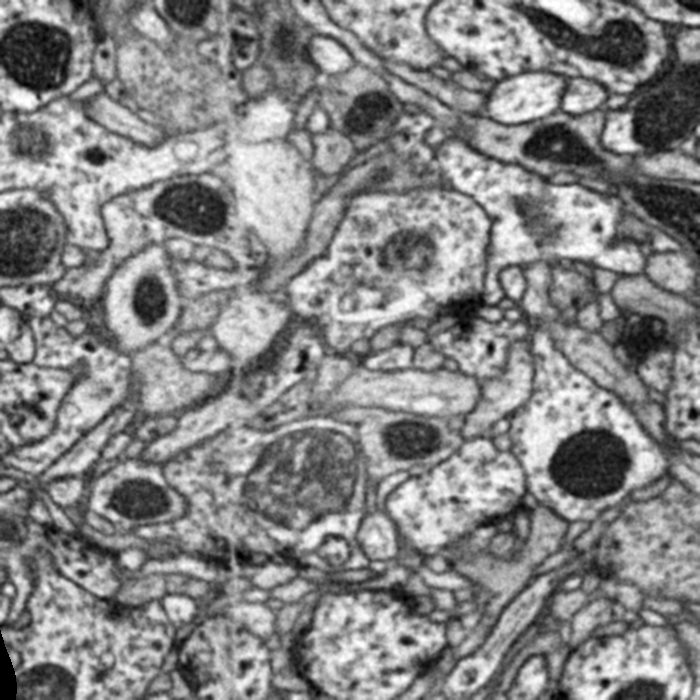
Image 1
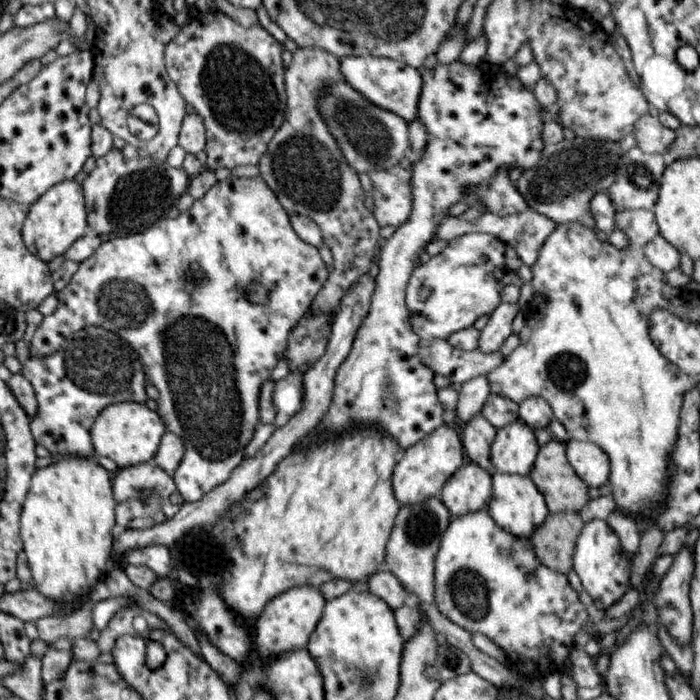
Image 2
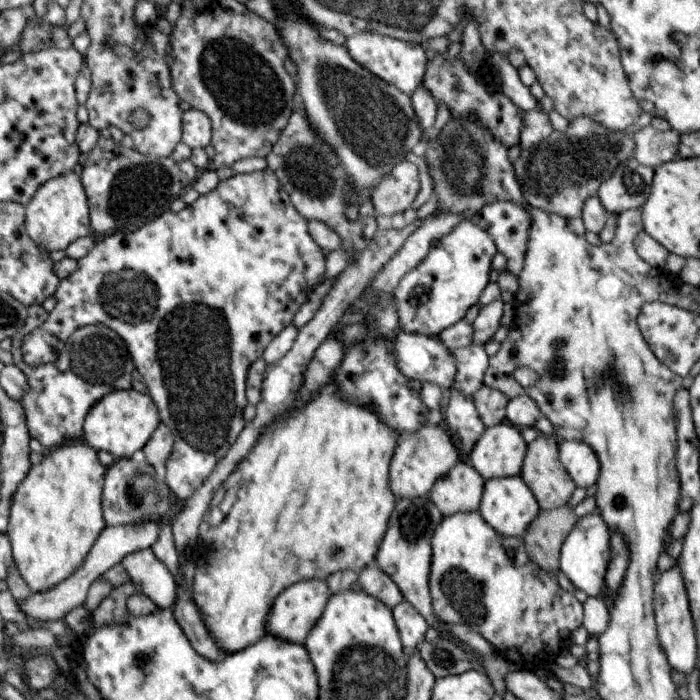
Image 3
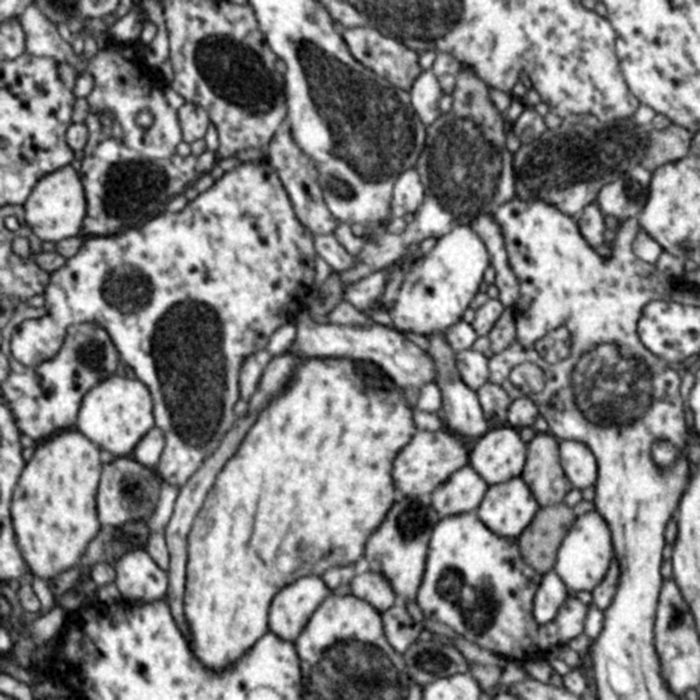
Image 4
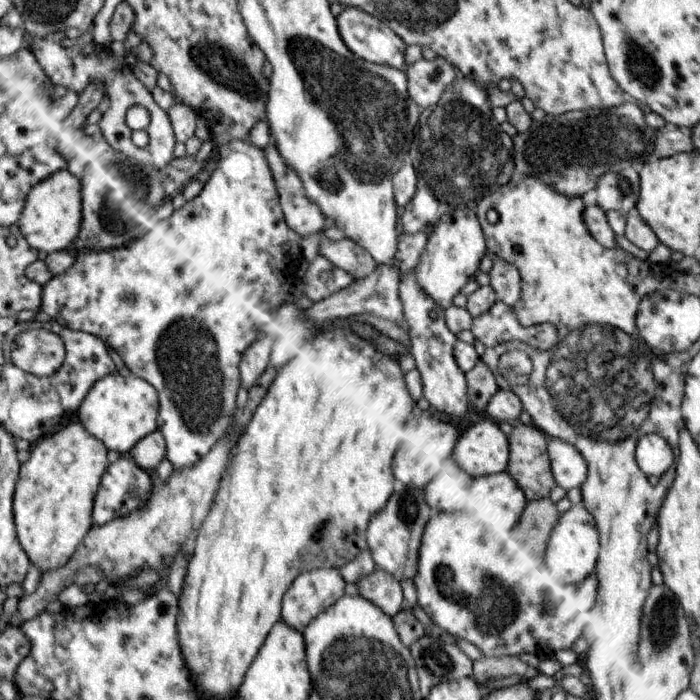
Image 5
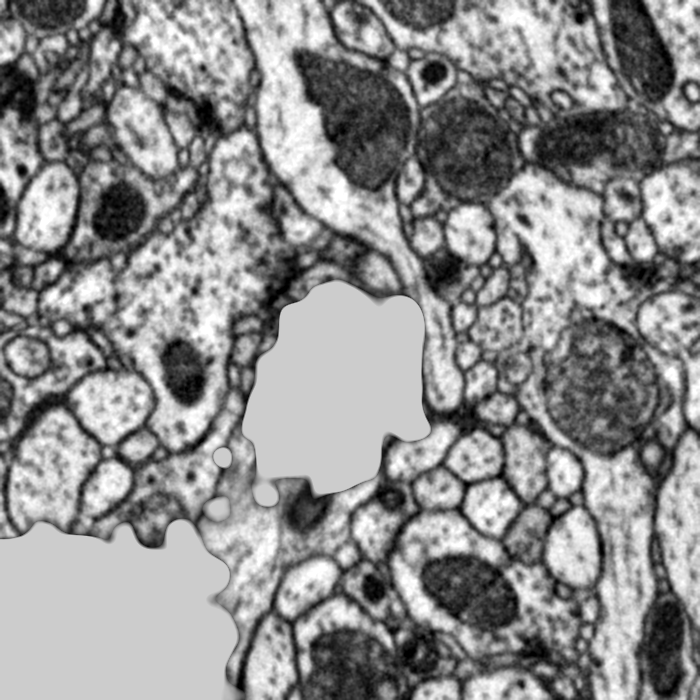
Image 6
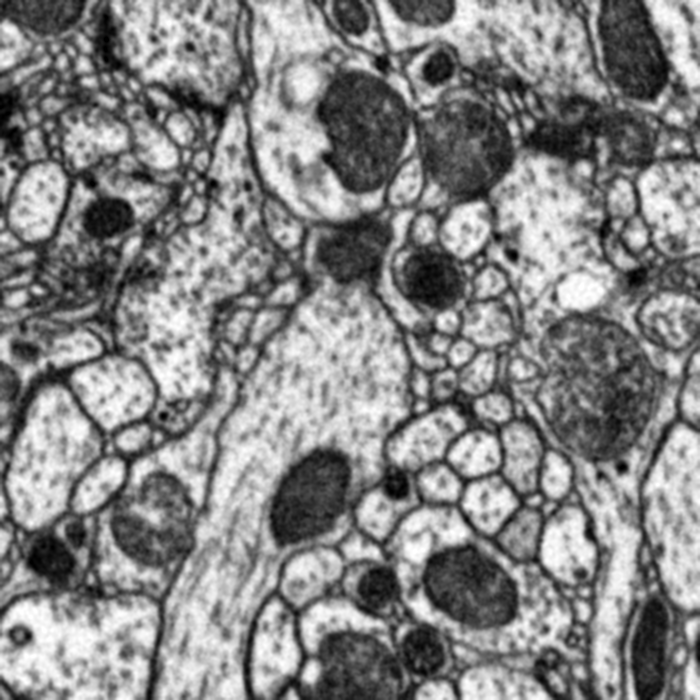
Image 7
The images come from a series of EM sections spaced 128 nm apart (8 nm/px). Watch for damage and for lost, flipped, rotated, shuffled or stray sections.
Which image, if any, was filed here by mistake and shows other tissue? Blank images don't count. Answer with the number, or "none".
1

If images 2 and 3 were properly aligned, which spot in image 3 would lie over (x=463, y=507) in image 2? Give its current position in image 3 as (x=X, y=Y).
(x=459, y=510)

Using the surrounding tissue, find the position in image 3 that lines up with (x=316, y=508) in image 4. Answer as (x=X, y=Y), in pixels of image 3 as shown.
(x=320, y=503)

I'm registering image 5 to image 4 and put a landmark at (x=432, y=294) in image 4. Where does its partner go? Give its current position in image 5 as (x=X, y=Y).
(x=431, y=283)

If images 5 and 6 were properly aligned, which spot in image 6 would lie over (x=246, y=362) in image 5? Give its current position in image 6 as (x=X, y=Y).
(x=245, y=362)

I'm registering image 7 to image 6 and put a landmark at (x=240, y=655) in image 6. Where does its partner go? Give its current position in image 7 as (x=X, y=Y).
(x=242, y=653)

